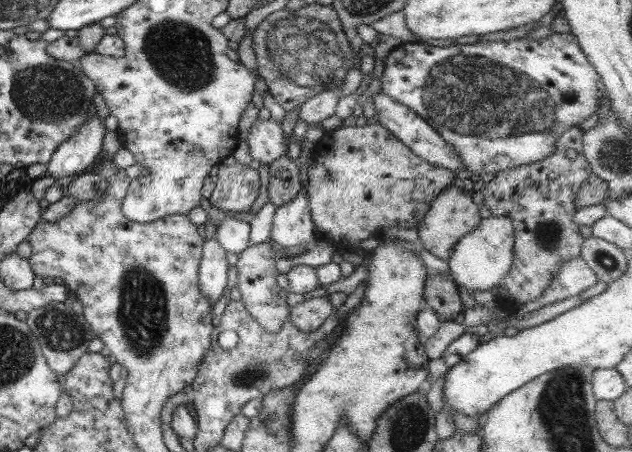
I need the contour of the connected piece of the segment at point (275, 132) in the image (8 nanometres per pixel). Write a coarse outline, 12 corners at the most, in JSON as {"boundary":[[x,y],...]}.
{"boundary":[[256,121],[250,128],[252,160],[274,164],[289,149],[281,123]]}

